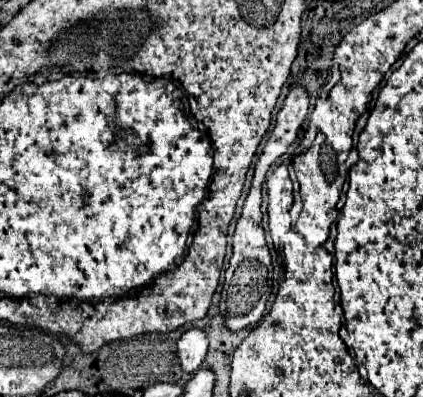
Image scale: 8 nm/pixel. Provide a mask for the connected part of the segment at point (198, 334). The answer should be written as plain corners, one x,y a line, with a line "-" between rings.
200,328
186,330
178,340
178,358
180,358
182,370
190,374
196,372
204,362
206,350
208,350
208,338
204,330

